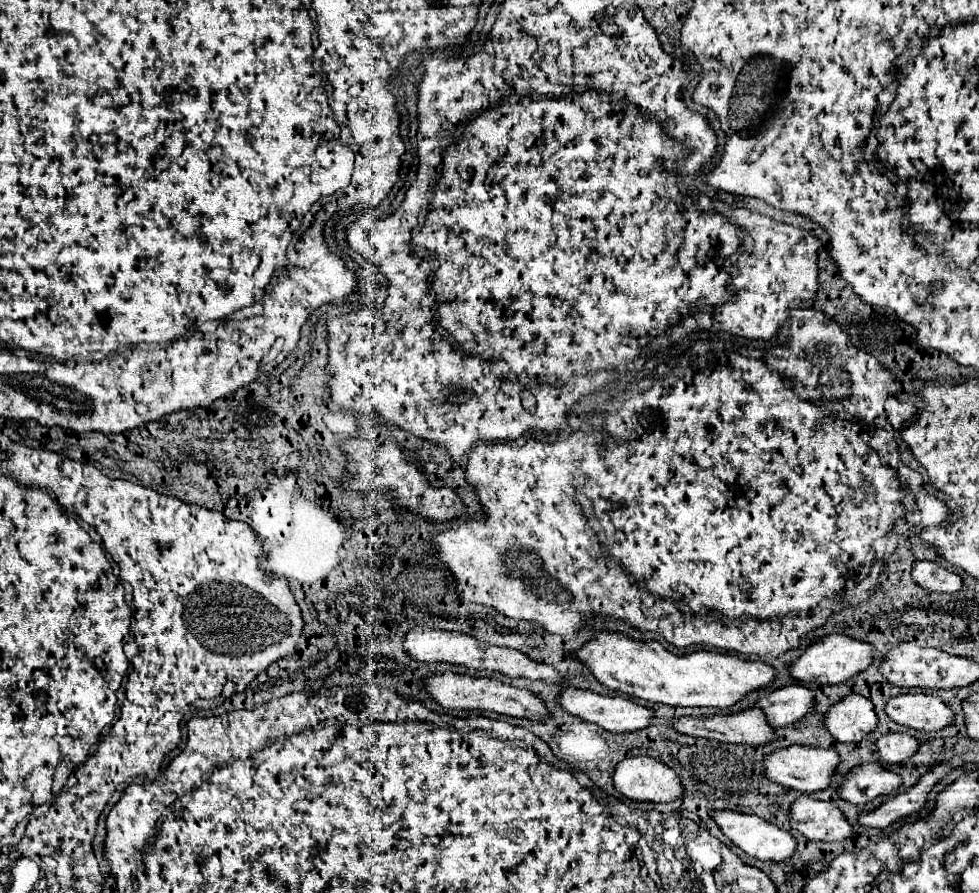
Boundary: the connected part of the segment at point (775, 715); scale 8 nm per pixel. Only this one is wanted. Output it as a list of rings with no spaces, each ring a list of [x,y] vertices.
[[[789,685],[777,689],[757,701],[757,707],[761,707],[767,713],[767,721],[773,727],[787,727],[803,719],[807,713],[815,711],[815,705],[817,701],[813,691],[809,691],[803,685]]]

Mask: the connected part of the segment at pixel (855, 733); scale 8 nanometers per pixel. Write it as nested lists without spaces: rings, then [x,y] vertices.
[[[849,695],[831,707],[823,719],[829,733],[841,743],[861,743],[877,729],[877,715],[873,703],[861,695]]]

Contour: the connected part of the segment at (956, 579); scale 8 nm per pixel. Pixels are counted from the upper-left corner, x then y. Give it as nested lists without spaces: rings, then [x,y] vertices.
[[[917,561],[913,565],[913,579],[923,589],[937,593],[957,593],[963,587],[961,575],[949,571],[941,563],[929,563],[929,561]]]

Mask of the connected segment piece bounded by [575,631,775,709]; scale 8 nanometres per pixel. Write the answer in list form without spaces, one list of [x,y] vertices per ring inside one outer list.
[[[603,631],[575,653],[585,663],[595,679],[611,691],[623,691],[631,697],[665,703],[669,707],[719,707],[729,709],[745,695],[771,687],[775,669],[763,661],[743,661],[737,655],[713,651],[695,651],[685,657],[669,653],[661,643],[633,641],[625,635]]]

